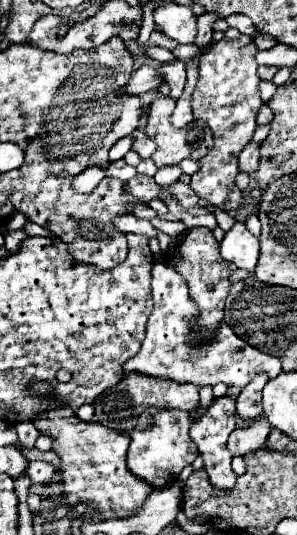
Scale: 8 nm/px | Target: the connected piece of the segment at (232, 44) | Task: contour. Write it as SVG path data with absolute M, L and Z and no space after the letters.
M241 36L237 40L215 42L209 52L199 56L199 82L193 92L193 114L201 120L207 120L217 142L215 142L215 148L207 154L207 158L199 160L201 170L197 174L193 174L191 188L197 192L199 198L207 200L209 204L213 204L221 210L235 210L239 204L243 204L243 194L235 186L235 176L239 172L237 170L237 154L239 154L239 150L243 150L243 146L247 146L247 142L251 142L253 132L257 128L255 116L257 116L259 108L263 106L263 100L259 96L259 76L257 76L257 62L255 62L257 52L259 52L259 48L255 46L253 38Z

